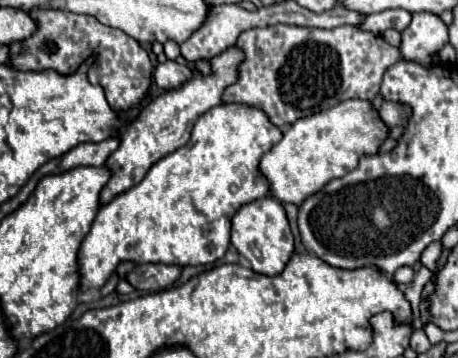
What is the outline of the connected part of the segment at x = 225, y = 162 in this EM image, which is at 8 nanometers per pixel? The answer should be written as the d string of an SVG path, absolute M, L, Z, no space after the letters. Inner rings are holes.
M220 104L208 110L194 126L192 138L184 148L160 158L144 176L144 180L132 186L128 192L116 196L110 204L102 206L92 232L84 238L78 252L78 276L80 290L102 288L116 272L120 262L132 260L134 264L176 264L176 266L200 266L218 262L228 246L232 232L232 216L242 204L250 204L268 196L268 180L258 172L260 156L266 154L282 138L280 130L270 124L268 116L250 106Z

